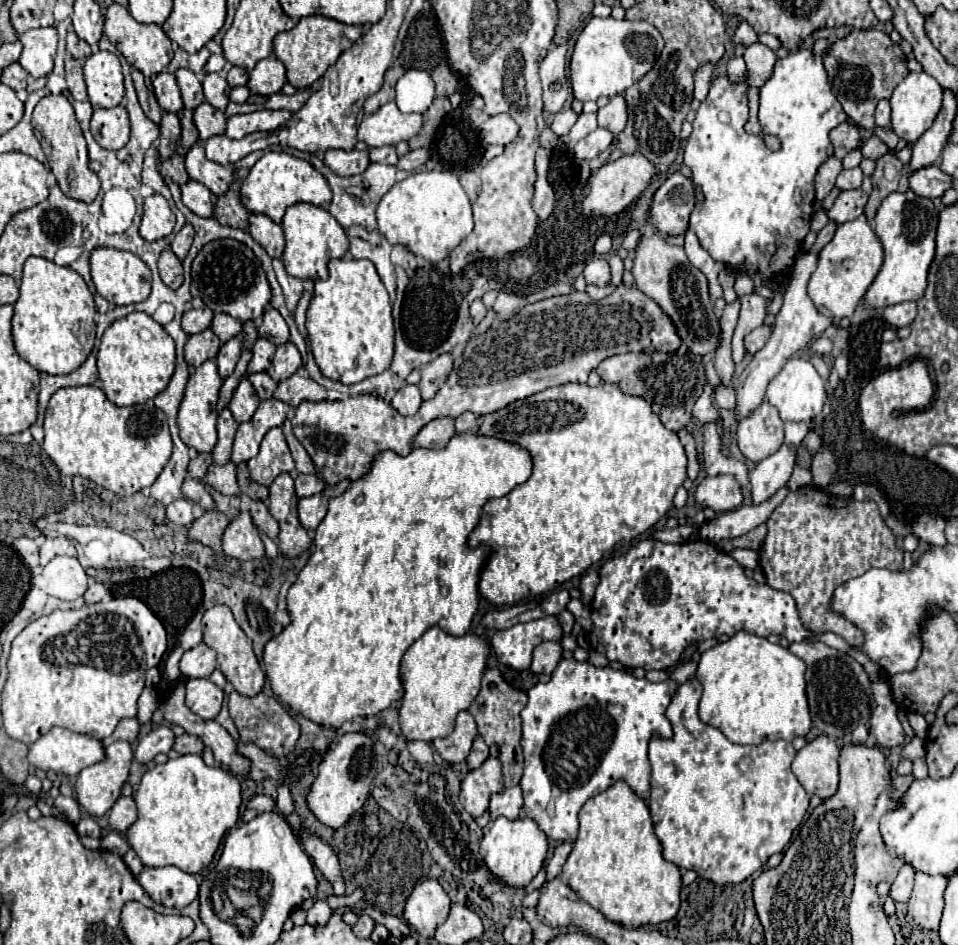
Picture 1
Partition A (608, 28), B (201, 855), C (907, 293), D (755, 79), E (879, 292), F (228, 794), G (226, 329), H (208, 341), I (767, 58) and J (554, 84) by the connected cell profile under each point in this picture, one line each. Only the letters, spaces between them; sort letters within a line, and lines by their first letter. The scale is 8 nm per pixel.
A
B F
C E
D I
G
H
J

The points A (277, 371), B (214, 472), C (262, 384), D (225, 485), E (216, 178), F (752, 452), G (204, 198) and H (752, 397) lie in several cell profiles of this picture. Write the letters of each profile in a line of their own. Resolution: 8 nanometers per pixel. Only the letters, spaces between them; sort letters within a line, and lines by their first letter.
A
B D
C
E
F
G
H

